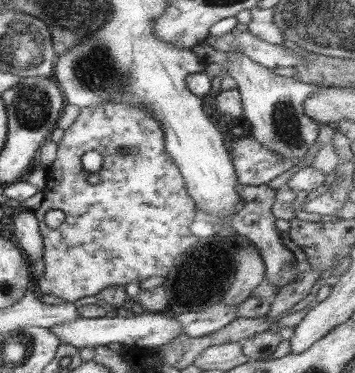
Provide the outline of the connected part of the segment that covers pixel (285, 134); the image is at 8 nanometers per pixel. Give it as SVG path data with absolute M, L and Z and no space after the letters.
M241 50L228 53L228 64L225 68L226 74L230 75L238 85L237 90L242 100L242 119L248 120L252 125L251 135L256 141L278 153L282 159L306 156L316 143L322 125L311 120L303 112L303 102L321 89L336 86L307 84L299 82L294 77L278 76L272 69L260 66L251 60Z

